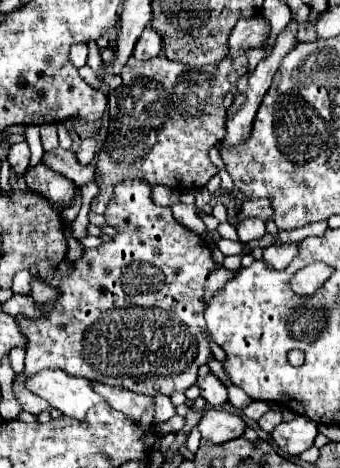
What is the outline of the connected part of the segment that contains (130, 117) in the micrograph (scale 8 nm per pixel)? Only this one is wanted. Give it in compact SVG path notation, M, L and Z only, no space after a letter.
M254 16L250 20L238 20L236 28L230 34L230 58L214 64L214 66L202 66L196 72L196 66L186 66L180 62L170 62L164 56L156 56L152 60L140 62L136 58L130 58L128 64L122 68L122 86L112 92L112 104L108 104L110 110L110 126L106 142L100 150L96 168L98 168L98 196L92 200L92 210L98 214L106 212L106 206L110 202L114 184L130 178L146 180L150 186L168 186L176 192L196 190L204 188L208 180L214 176L214 166L210 162L210 148L218 142L222 142L222 136L226 134L226 110L222 106L224 94L232 90L234 80L244 76L248 72L248 58L246 50L262 46L270 32L268 20L264 16Z

